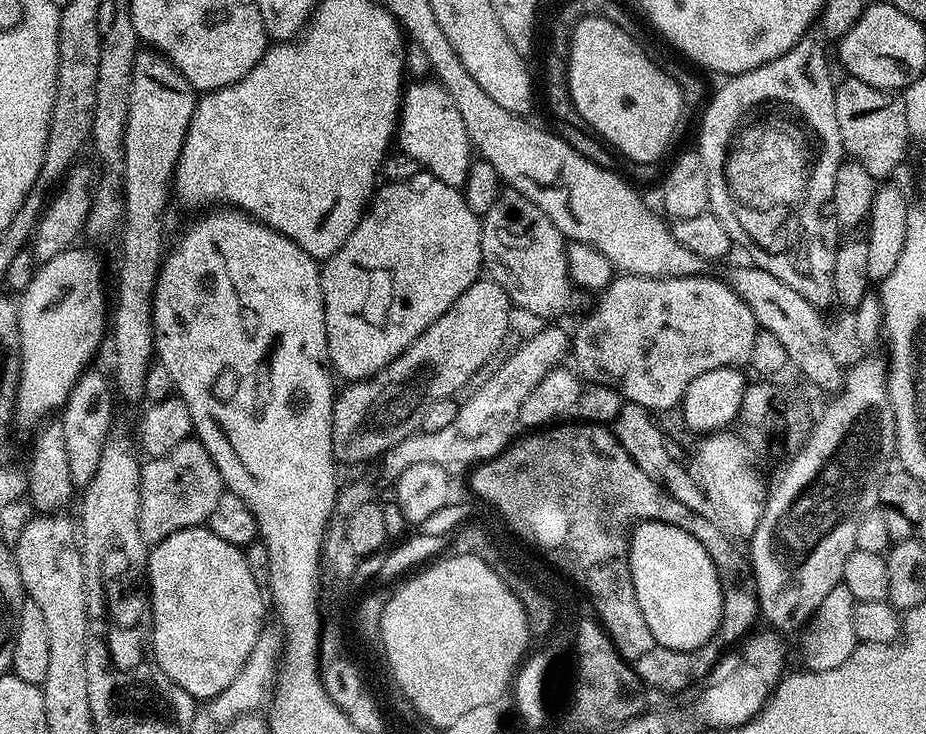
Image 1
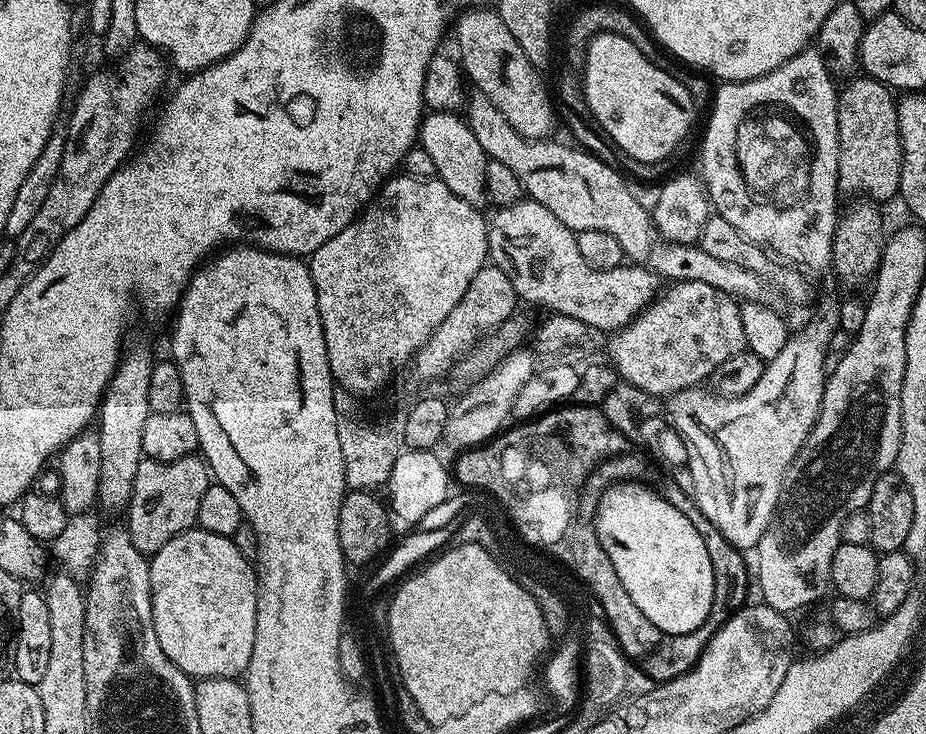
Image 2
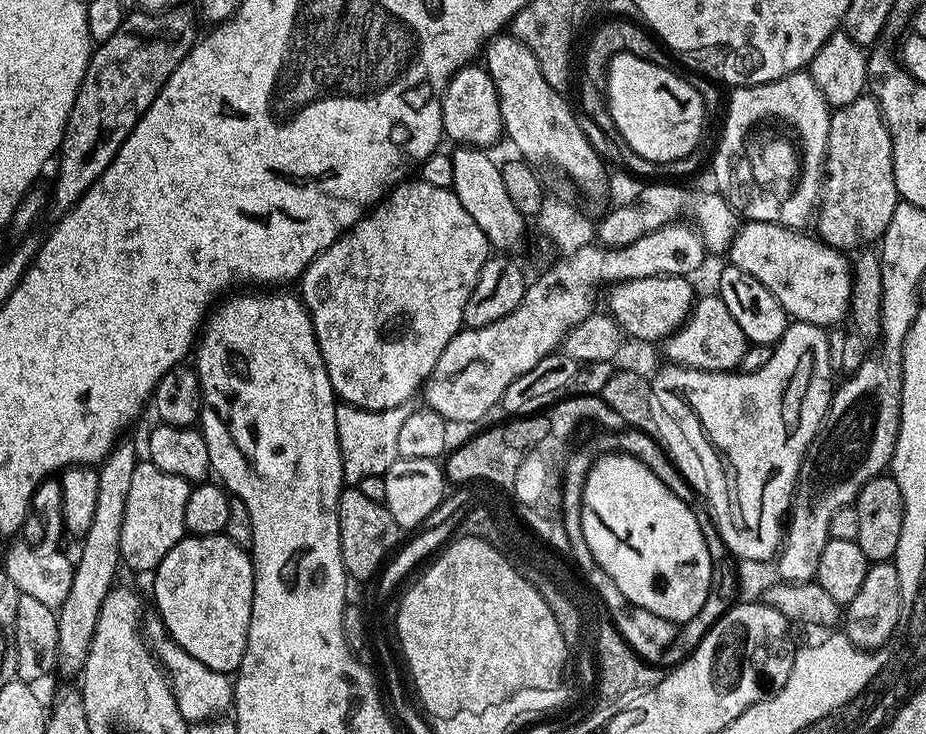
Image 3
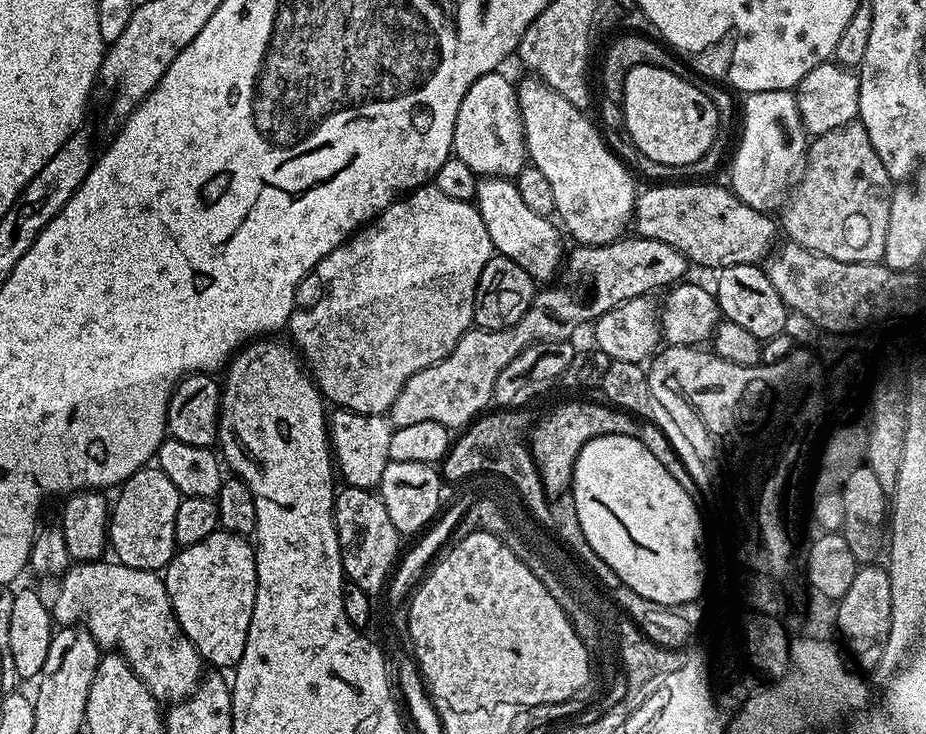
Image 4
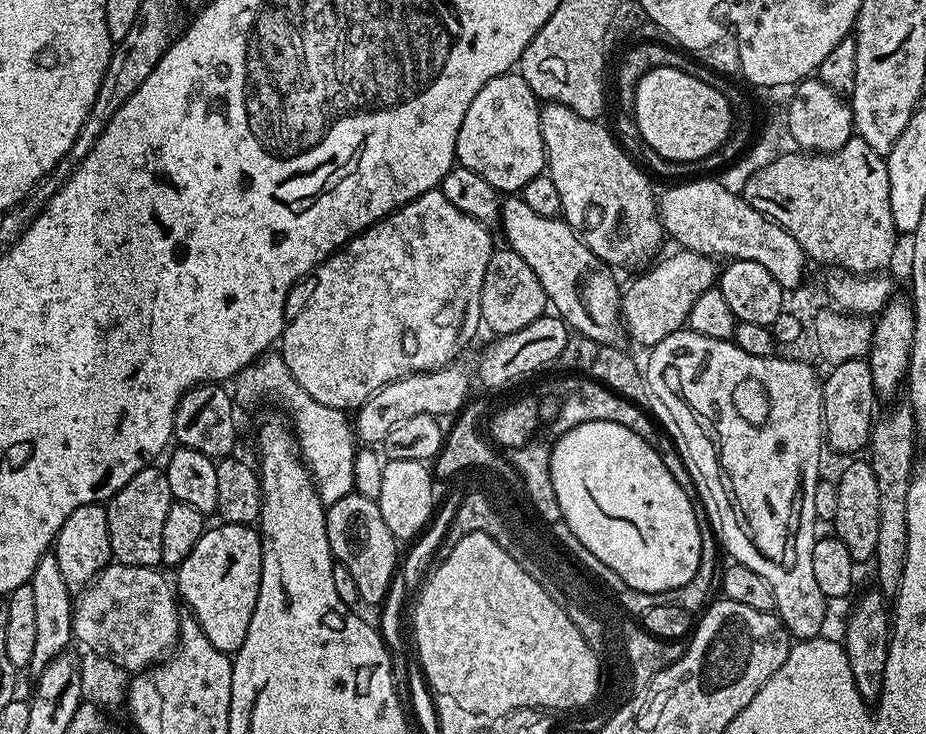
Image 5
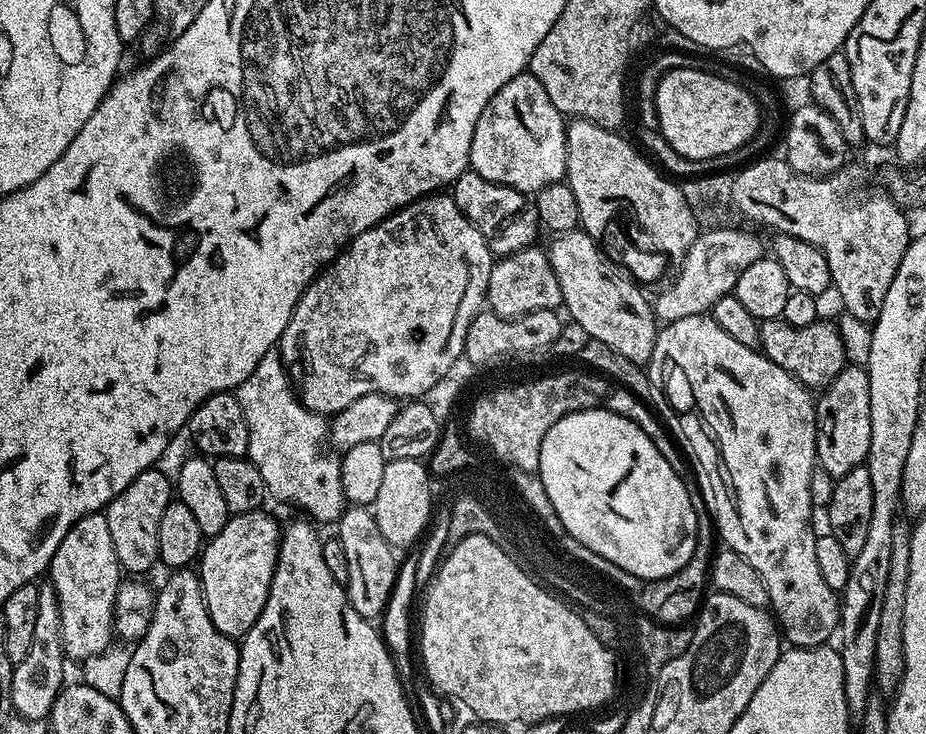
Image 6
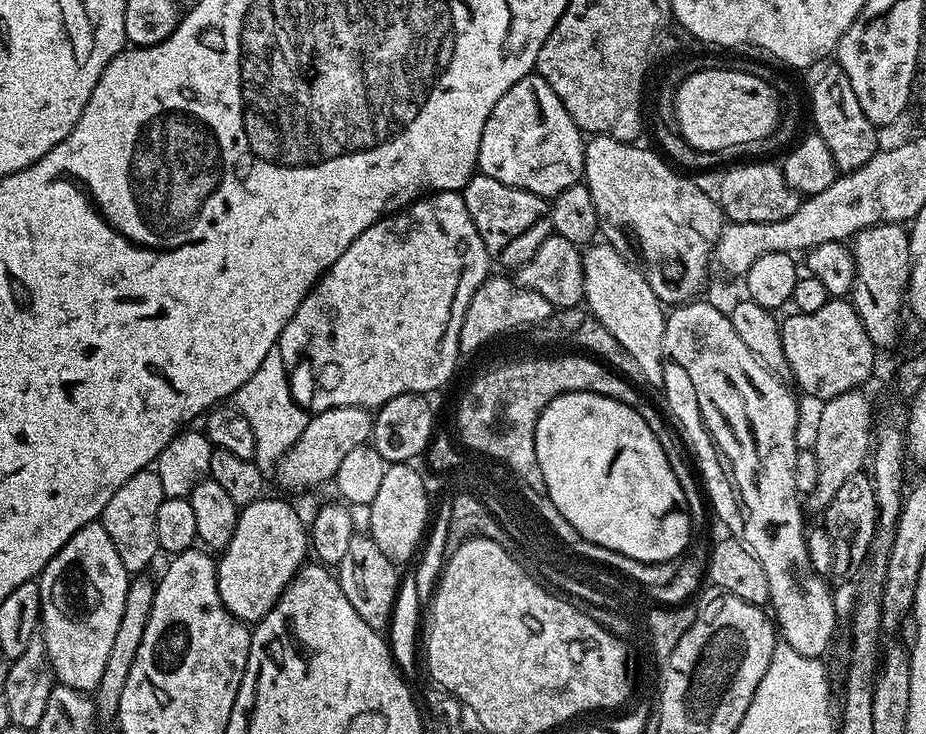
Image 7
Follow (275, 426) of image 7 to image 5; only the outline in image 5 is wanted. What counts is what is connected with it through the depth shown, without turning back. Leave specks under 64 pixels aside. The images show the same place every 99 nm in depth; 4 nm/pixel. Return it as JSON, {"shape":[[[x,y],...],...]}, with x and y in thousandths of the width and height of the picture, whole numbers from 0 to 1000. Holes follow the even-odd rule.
{"shape":[[[286,481],[273,492],[253,515],[253,542],[258,554],[274,553],[294,542],[312,561],[324,609],[325,625],[332,634],[341,658],[341,670],[353,692],[377,674],[382,666],[382,632],[386,609],[377,565],[368,556],[348,553],[317,519],[317,512],[303,481]],[[261,552],[261,553],[260,553]],[[376,567],[376,569],[375,569]]]}

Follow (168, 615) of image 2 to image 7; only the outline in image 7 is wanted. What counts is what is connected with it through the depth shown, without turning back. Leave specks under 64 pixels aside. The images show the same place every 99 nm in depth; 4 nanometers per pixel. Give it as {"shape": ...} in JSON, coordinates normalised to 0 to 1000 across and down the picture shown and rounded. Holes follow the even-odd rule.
{"shape":[[[280,678],[258,693],[253,733],[237,753],[233,763],[235,809],[242,822],[242,832],[265,847],[279,847],[302,817],[311,794],[328,772],[335,757],[335,725],[324,710],[324,703],[307,681]]]}

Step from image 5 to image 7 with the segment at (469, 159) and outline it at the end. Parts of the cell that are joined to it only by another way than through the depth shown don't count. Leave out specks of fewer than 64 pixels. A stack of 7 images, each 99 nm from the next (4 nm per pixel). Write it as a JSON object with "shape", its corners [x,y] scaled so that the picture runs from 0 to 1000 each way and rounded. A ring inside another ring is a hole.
{"shape":[[[582,101],[565,104],[529,150],[525,172],[521,172],[521,193],[516,199],[516,234],[538,243],[546,253],[595,270],[616,253],[627,249],[631,238],[632,187],[618,165],[611,144]]]}

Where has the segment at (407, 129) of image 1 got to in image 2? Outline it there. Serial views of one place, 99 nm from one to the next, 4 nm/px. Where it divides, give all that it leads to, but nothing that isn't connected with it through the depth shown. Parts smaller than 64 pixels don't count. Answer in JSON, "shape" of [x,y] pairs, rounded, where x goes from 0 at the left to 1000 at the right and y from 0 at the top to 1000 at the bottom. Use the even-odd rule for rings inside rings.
{"shape":[[[474,150],[459,157],[454,172],[451,196],[460,204],[460,210],[464,210],[464,215],[469,215],[473,244],[482,248],[482,253],[486,253],[495,270],[522,285],[527,272],[525,232],[528,215],[521,199],[516,199],[516,188],[512,188],[508,172],[495,159],[496,157]]]}

